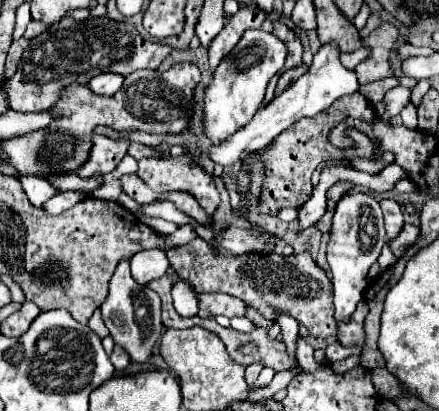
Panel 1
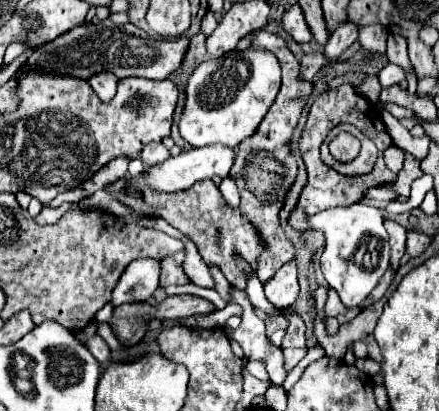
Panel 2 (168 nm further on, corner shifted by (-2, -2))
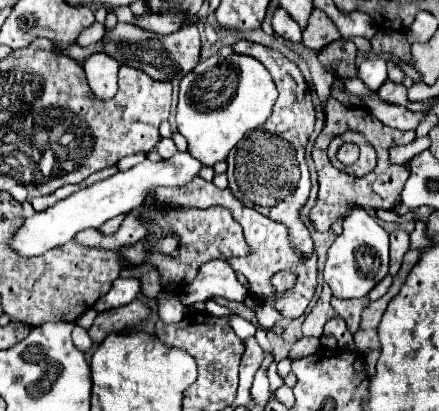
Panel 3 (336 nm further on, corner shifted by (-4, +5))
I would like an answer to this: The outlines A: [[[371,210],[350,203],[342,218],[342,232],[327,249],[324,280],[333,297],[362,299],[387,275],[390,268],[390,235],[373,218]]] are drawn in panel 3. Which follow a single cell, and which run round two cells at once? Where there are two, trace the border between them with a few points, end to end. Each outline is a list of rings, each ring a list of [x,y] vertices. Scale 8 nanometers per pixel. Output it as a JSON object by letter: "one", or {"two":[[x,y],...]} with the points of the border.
{"A":"one"}

